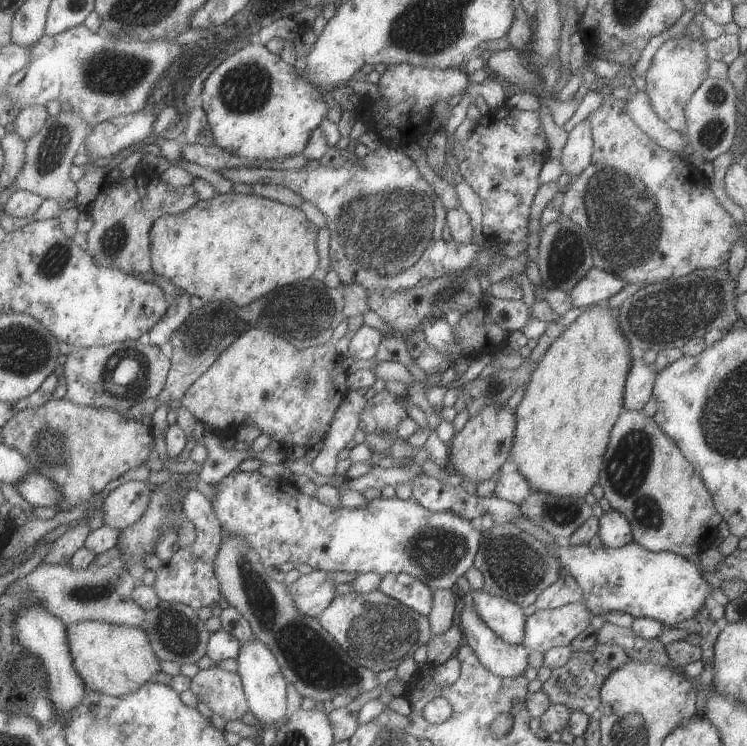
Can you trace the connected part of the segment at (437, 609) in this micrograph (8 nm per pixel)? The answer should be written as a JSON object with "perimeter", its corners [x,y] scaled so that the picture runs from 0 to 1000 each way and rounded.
{"perimeter":[[[610,790],[581,792],[581,814],[574,827],[582,851],[597,849],[610,839],[613,795]]]}

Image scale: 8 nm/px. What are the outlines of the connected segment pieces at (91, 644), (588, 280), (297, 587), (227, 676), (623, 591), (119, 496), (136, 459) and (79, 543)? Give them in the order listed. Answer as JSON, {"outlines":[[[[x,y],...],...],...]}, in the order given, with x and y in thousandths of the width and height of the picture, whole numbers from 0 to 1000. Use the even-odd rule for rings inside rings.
{"outlines":[[[[111,832],[96,836],[91,846],[102,897],[122,925],[150,934],[170,934],[191,924],[199,912],[207,916],[210,903],[216,901],[214,882],[193,842],[135,832]]],[[[794,357],[763,391],[767,410],[787,412],[813,405],[813,401],[823,397],[837,381],[838,378],[826,366],[817,366]]],[[[420,763],[412,771],[400,775],[386,786],[400,820],[427,828],[443,812],[448,796],[448,780],[440,777],[440,765]]],[[[292,890],[268,897],[257,909],[257,928],[303,966],[323,965],[335,953],[323,905],[307,902]]],[[[746,721],[744,727],[747,732],[735,732],[738,740],[750,751],[754,767],[764,769],[779,788],[783,812],[794,819],[795,824],[809,824],[811,820],[825,818],[838,820],[847,828],[866,827],[881,831],[886,838],[901,839],[913,831],[928,830],[936,815],[952,806],[952,787],[930,749],[924,751],[896,739],[876,741],[847,725],[826,735],[805,731],[803,735],[794,737],[786,731],[766,732],[763,725],[750,721]]],[[[171,645],[149,658],[135,678],[138,704],[163,712],[178,705],[197,685],[205,657],[193,645]]],[[[87,532],[68,535],[58,544],[33,548],[17,559],[4,572],[3,591],[13,599],[25,602],[51,634],[66,639],[83,661],[83,672],[78,685],[92,684],[98,678],[108,678],[119,673],[127,662],[141,657],[146,646],[165,638],[175,627],[197,619],[199,606],[205,601],[205,578],[187,562],[170,560],[169,552],[141,546],[111,544]]],[[[116,702],[91,710],[70,729],[66,743],[56,751],[58,756],[78,757],[92,753],[104,737],[114,733],[120,716],[122,708]]]]}

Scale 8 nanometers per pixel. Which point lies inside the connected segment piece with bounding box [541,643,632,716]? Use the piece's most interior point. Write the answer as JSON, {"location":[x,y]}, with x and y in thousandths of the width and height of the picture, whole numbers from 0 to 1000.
{"location":[772,917]}

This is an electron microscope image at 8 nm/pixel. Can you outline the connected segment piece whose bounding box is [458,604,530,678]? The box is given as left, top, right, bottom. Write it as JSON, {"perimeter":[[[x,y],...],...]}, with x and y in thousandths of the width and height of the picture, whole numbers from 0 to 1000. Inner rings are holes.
{"perimeter":[[[622,810],[614,823],[617,843],[621,846],[622,859],[637,871],[644,887],[663,903],[672,908],[687,909],[693,903],[700,903],[708,895],[708,870],[700,863],[688,865],[680,862],[671,851],[667,851],[637,819],[637,812]]]}

